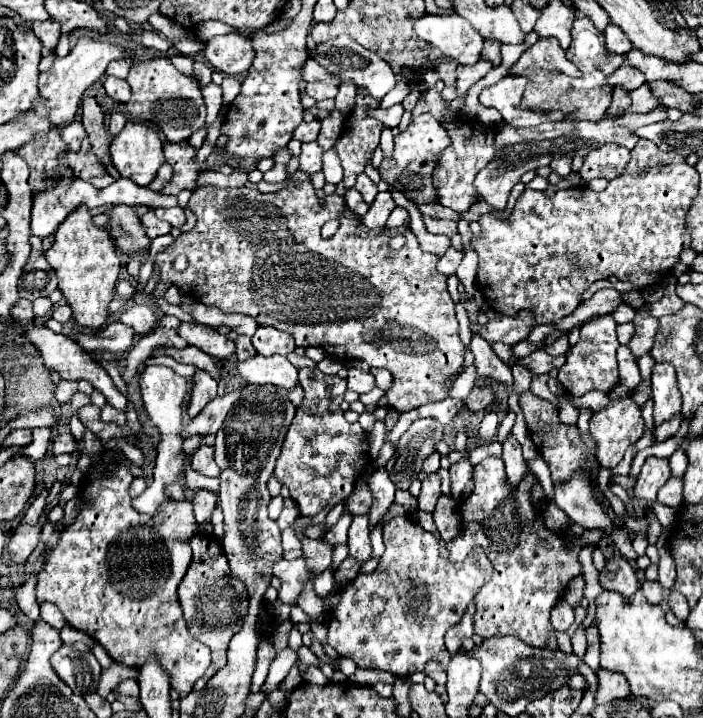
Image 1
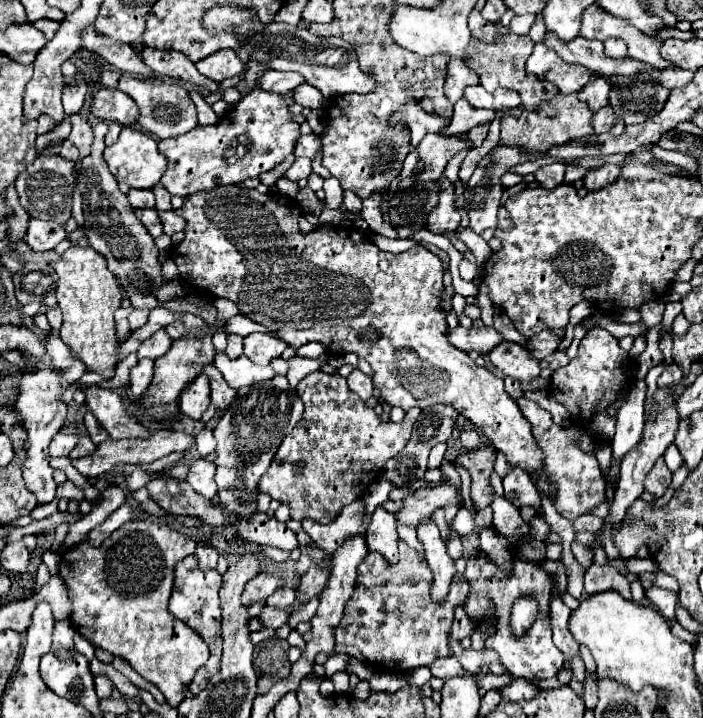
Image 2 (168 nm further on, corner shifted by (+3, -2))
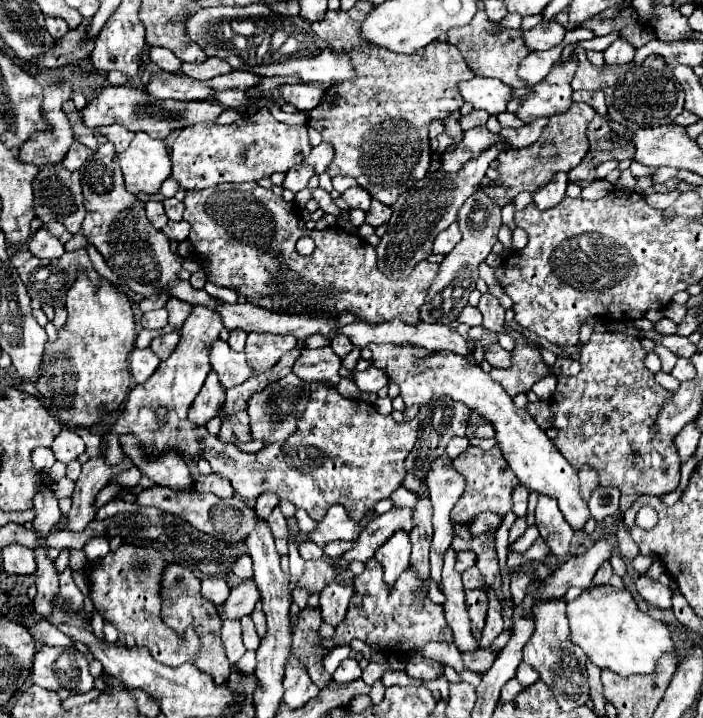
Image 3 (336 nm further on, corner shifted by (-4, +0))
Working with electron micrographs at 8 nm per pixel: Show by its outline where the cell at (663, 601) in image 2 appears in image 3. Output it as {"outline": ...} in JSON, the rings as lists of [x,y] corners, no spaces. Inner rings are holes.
{"outline":[[[640,575],[636,579],[636,589],[640,597],[650,605],[658,609],[670,609],[672,607],[672,593],[668,587],[664,587],[660,581],[654,581],[650,577]]]}

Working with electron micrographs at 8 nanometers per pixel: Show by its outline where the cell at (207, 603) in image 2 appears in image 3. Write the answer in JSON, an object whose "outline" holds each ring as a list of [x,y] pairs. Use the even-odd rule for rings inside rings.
{"outline":[[[166,565],[160,579],[160,595],[162,595],[162,621],[172,627],[178,635],[184,635],[188,627],[192,627],[202,643],[202,661],[200,671],[212,675],[216,685],[224,685],[230,675],[230,661],[226,657],[222,639],[220,639],[220,617],[216,615],[216,605],[200,595],[200,581],[182,565]]]}

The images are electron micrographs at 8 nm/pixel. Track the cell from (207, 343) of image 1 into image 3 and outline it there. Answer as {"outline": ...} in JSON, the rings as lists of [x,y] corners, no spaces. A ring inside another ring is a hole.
{"outline":[[[170,297],[168,303],[166,303],[166,309],[168,309],[168,313],[170,313],[170,321],[168,321],[168,323],[170,323],[172,327],[180,329],[182,323],[186,321],[188,313],[192,311],[192,305],[188,305],[188,303],[184,303],[184,301],[176,299],[176,297]]]}

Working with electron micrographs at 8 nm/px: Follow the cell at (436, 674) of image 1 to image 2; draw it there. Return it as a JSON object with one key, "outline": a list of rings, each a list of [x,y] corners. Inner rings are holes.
{"outline":[[[443,657],[443,659],[437,659],[435,663],[429,665],[433,677],[439,677],[443,681],[455,677],[455,675],[465,675],[465,671],[461,669],[461,665],[457,663],[455,657]]]}

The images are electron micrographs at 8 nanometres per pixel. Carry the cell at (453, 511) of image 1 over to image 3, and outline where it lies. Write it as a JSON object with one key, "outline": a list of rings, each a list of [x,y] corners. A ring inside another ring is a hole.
{"outline":[[[460,551],[454,569],[456,569],[458,573],[464,573],[464,571],[470,569],[474,563],[476,563],[476,553],[474,553],[474,551]]]}

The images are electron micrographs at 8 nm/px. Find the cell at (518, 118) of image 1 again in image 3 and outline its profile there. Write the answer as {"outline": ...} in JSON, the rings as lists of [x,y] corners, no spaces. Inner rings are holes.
{"outline":[[[474,77],[470,81],[460,81],[460,93],[464,101],[472,103],[474,109],[488,111],[490,115],[498,115],[506,111],[506,103],[512,95],[512,89],[496,79]]]}

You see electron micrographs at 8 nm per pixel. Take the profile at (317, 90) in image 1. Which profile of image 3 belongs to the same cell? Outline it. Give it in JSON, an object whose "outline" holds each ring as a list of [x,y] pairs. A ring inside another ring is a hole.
{"outline":[[[282,85],[278,93],[286,103],[294,105],[298,111],[312,111],[324,97],[324,91],[312,85]]]}

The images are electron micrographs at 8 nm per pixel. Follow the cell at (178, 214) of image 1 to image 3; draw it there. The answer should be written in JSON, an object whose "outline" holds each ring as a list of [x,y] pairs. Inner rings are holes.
{"outline":[[[168,221],[166,223],[166,227],[162,229],[164,233],[166,233],[166,237],[168,239],[172,239],[172,241],[186,241],[188,239],[188,233],[190,233],[190,223],[186,223],[186,221],[178,221],[178,223],[174,223],[174,221]]]}

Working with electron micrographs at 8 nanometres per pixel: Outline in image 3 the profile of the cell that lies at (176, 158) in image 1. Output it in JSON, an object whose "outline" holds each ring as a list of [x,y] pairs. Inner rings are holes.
{"outline":[[[266,107],[248,117],[248,123],[232,125],[198,123],[182,129],[172,145],[172,177],[184,189],[206,189],[218,183],[242,183],[260,181],[276,171],[288,171],[298,167],[312,151],[308,143],[306,125],[278,123]]]}

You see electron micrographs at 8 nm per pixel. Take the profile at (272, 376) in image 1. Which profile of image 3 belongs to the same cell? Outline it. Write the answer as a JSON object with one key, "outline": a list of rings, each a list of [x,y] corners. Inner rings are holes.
{"outline":[[[218,339],[212,343],[210,349],[210,365],[218,373],[222,387],[234,387],[244,383],[254,375],[252,367],[244,361],[244,353],[232,351],[226,341]]]}

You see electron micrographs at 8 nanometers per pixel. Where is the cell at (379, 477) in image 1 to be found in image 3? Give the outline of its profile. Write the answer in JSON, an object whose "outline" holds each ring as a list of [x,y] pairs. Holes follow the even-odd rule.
{"outline":[[[404,531],[394,533],[394,537],[390,537],[376,551],[376,559],[384,565],[384,583],[390,587],[392,583],[396,583],[396,579],[408,567],[408,561],[410,561],[408,533],[404,533]]]}

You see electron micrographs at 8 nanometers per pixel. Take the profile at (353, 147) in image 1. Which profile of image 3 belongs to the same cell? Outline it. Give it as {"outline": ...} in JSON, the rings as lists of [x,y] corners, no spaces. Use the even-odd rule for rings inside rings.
{"outline":[[[358,1],[348,11],[332,13],[328,11],[322,21],[312,23],[312,31],[328,43],[328,47],[336,53],[350,53],[352,67],[356,71],[356,77],[352,81],[344,81],[340,85],[332,85],[324,93],[324,101],[306,115],[308,127],[314,127],[320,131],[322,139],[334,147],[334,161],[328,167],[328,175],[344,175],[354,177],[362,189],[366,189],[374,199],[378,199],[384,205],[394,205],[396,197],[408,189],[416,181],[420,181],[430,171],[432,161],[432,149],[430,149],[430,137],[428,137],[428,125],[434,119],[444,119],[450,113],[458,111],[464,105],[464,99],[460,97],[458,83],[464,79],[472,79],[474,73],[462,59],[460,51],[448,43],[432,43],[426,47],[426,53],[412,53],[412,55],[400,55],[386,49],[378,49],[374,45],[368,45],[360,39],[360,23],[370,13],[374,5],[366,1]]]}

